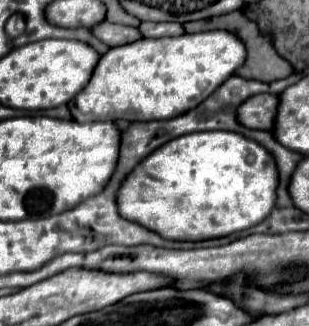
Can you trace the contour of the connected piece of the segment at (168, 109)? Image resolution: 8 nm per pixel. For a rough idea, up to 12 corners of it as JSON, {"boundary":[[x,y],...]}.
{"boundary":[[232,32],[100,56],[78,122],[180,116],[246,60]]}

